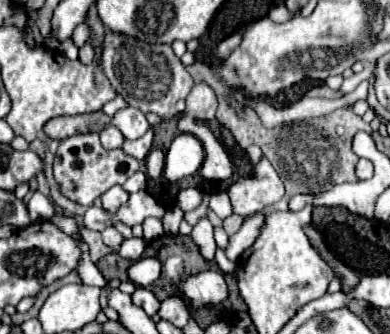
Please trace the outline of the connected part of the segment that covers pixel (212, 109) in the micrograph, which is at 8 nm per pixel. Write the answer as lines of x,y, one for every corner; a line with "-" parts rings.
200,82
188,94
184,114
194,116
198,120
212,120
212,118
215,118
216,106
218,106
218,100
216,100
214,90
208,84

